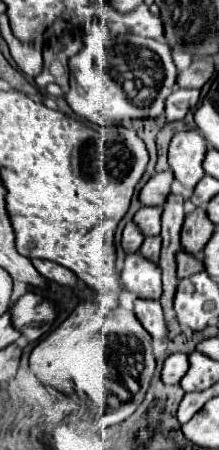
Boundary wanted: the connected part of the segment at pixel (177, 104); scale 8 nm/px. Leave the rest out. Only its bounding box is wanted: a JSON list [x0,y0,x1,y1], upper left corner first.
[164,88,200,122]

